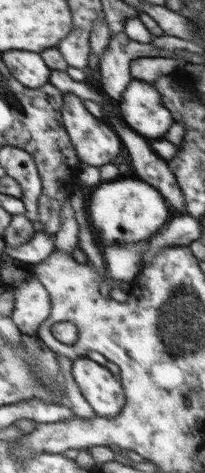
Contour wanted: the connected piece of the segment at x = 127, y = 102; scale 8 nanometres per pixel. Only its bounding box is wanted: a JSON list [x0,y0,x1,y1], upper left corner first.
[116,79,174,139]

